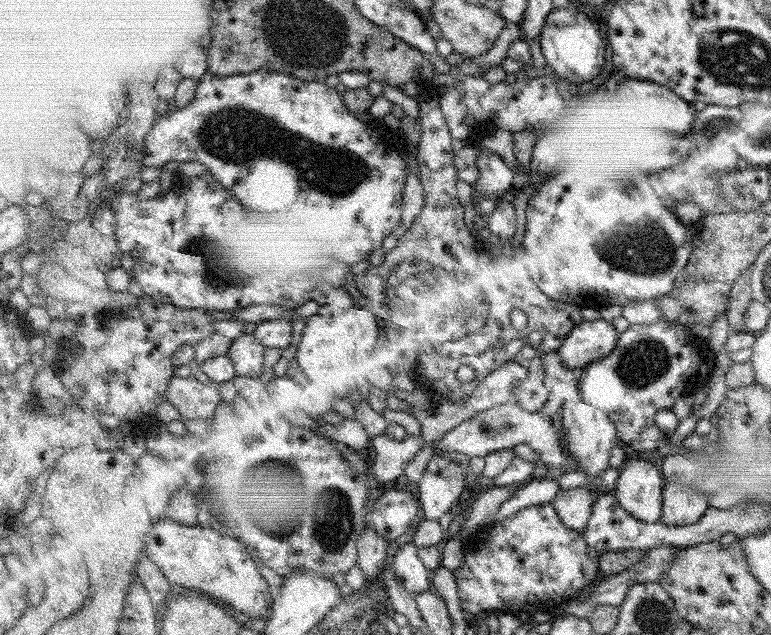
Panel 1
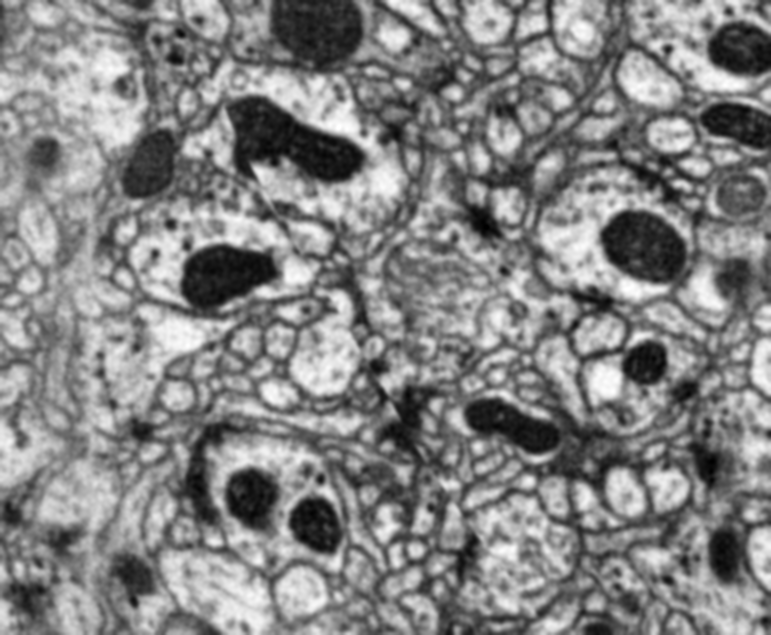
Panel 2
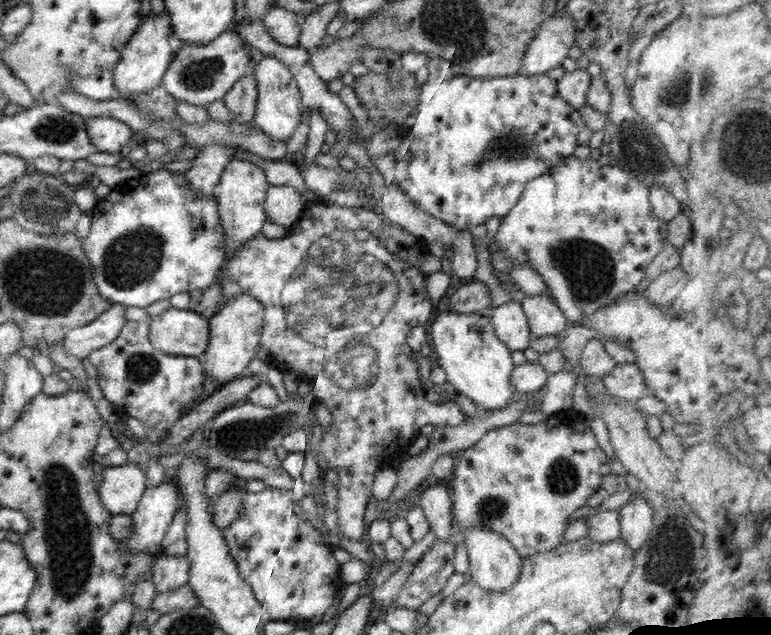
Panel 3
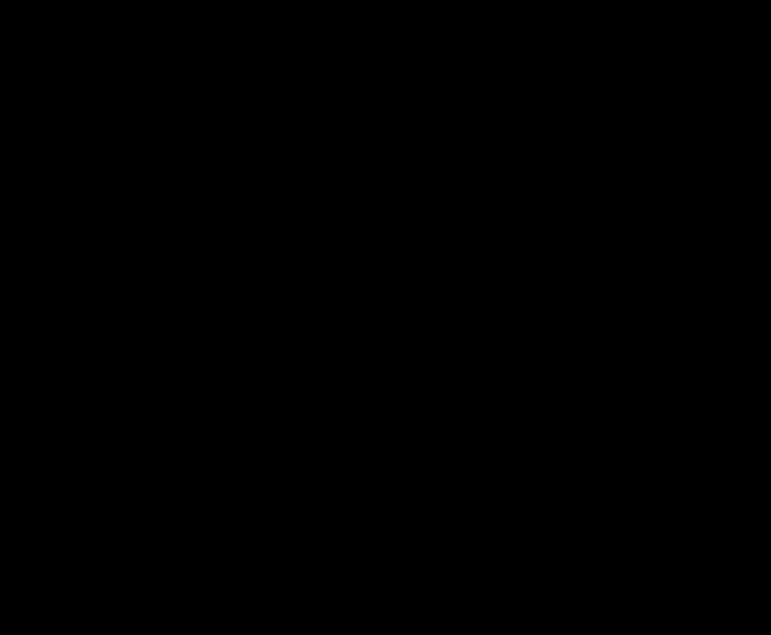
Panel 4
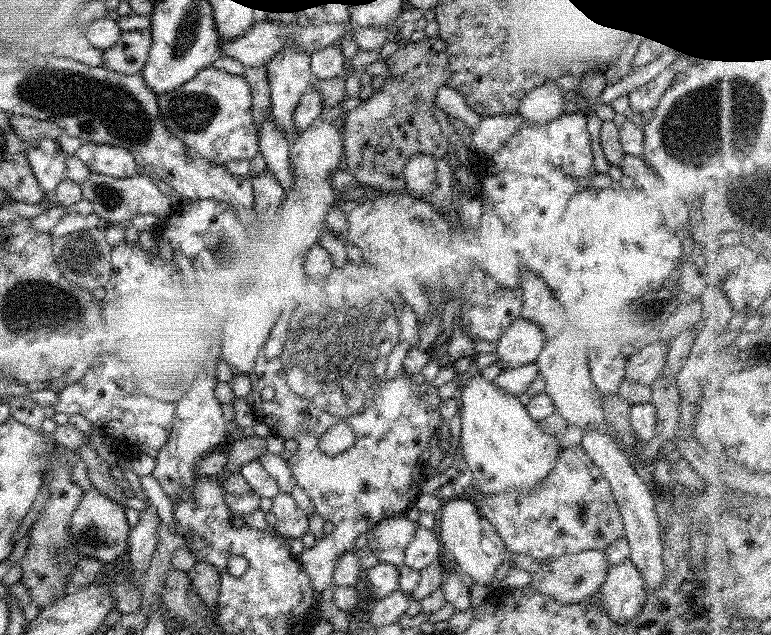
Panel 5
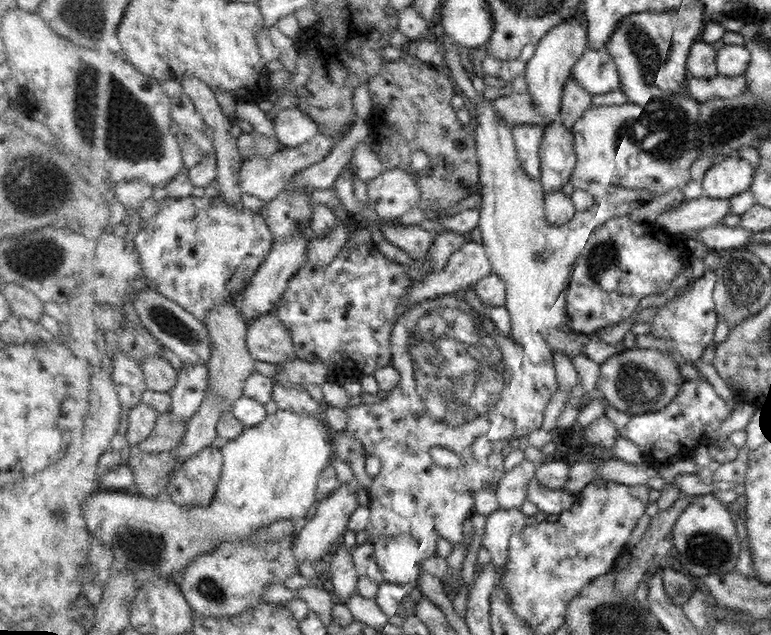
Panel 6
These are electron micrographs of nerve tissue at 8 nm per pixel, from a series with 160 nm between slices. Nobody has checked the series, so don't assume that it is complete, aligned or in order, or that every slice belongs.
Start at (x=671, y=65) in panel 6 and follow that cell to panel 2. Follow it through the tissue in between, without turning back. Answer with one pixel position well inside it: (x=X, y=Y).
(x=641, y=79)

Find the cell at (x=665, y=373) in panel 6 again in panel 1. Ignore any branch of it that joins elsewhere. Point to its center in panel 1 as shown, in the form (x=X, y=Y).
(x=593, y=340)

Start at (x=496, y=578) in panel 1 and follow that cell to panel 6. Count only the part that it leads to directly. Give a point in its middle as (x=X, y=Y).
(x=550, y=564)

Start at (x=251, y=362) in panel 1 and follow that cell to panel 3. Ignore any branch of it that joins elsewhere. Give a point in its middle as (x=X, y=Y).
(x=544, y=318)

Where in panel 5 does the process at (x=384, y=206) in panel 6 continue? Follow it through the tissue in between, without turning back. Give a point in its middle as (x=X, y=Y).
(x=418, y=174)

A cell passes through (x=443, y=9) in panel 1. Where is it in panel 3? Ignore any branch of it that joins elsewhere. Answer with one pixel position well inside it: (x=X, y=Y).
(x=283, y=26)

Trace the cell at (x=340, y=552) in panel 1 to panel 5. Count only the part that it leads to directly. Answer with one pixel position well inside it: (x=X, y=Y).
(x=572, y=511)

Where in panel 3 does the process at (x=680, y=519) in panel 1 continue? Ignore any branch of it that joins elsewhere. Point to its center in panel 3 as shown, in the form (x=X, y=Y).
(x=119, y=488)

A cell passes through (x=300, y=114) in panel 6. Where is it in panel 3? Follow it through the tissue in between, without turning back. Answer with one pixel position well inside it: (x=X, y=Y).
(x=551, y=41)

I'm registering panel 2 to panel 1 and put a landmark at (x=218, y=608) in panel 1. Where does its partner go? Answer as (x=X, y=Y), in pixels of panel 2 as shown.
(x=208, y=617)

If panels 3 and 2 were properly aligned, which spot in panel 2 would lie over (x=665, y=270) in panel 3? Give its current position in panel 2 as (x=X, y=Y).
(x=127, y=286)

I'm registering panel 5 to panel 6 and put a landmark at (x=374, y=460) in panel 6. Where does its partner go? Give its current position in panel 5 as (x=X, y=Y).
(x=414, y=444)

